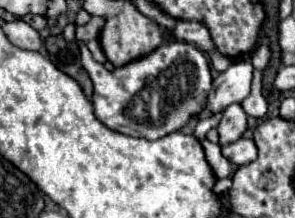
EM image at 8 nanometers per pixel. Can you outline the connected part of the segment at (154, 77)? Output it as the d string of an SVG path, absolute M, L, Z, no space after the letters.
M79 42L79 48L83 68L89 72L95 86L95 116L111 130L127 136L159 140L171 132L181 130L207 106L205 98L209 96L211 86L211 66L205 54L187 42L165 42L153 52L143 54L111 72L91 58L91 52L83 42Z

